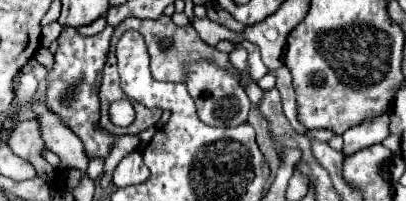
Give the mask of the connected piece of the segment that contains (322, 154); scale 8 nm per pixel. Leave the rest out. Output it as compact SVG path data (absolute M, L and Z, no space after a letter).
M311 140L311 152L313 158L325 168L327 164L334 163L335 166L342 172L344 155L330 147L328 142L319 142L319 140Z

